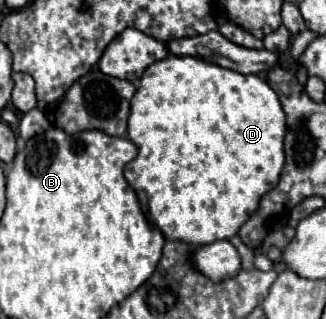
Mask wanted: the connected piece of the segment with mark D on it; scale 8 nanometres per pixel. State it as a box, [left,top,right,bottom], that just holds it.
[124,56,286,246]

